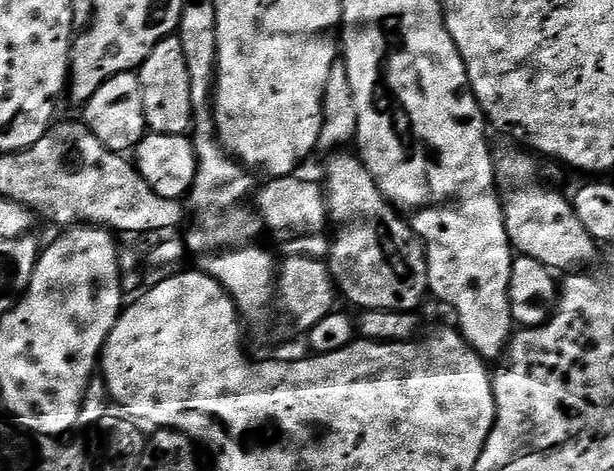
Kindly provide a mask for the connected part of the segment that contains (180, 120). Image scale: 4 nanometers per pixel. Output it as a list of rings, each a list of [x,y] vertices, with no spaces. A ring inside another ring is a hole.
[[[177,34],[164,38],[154,47],[152,54],[137,69],[140,90],[144,94],[144,118],[150,132],[185,136],[194,123],[192,86],[188,82],[188,62],[184,58],[184,46],[180,46]]]

